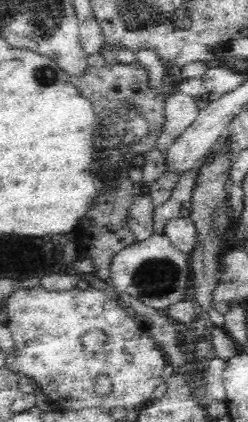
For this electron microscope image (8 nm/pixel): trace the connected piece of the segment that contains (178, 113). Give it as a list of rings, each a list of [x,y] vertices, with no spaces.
[[[177,90],[169,92],[164,103],[163,128],[155,145],[164,152],[168,144],[174,142],[179,134],[183,134],[193,124],[199,111],[197,98],[182,94]]]

